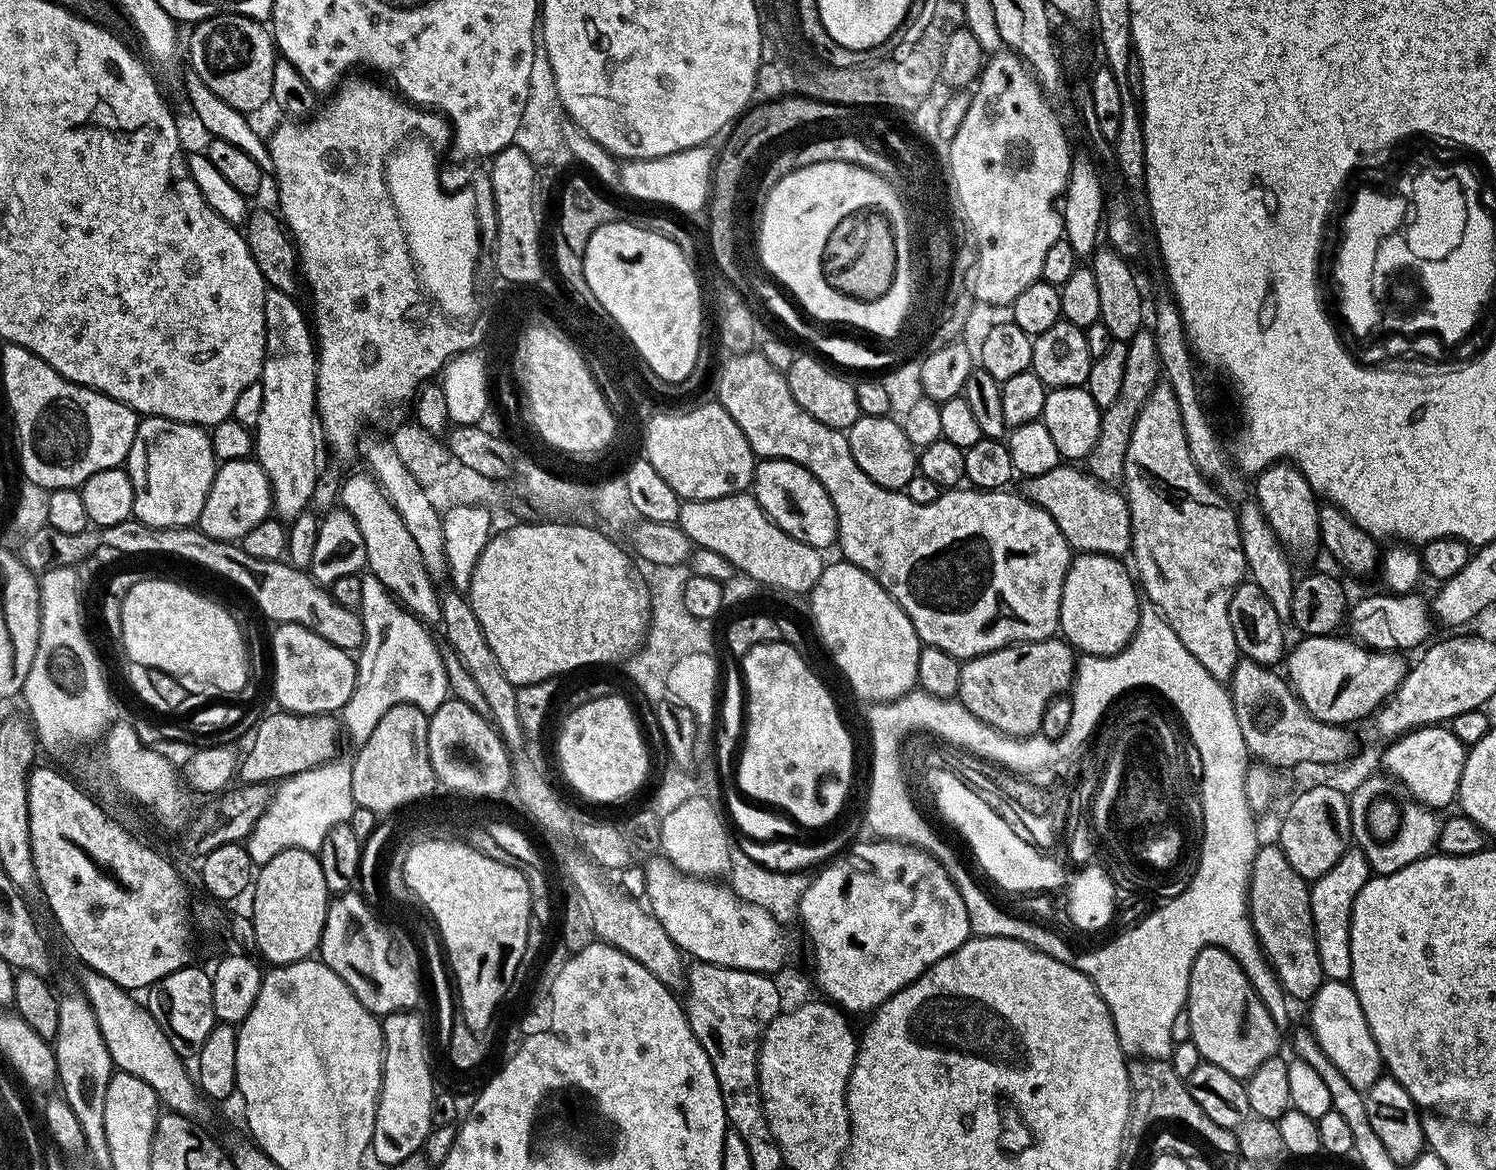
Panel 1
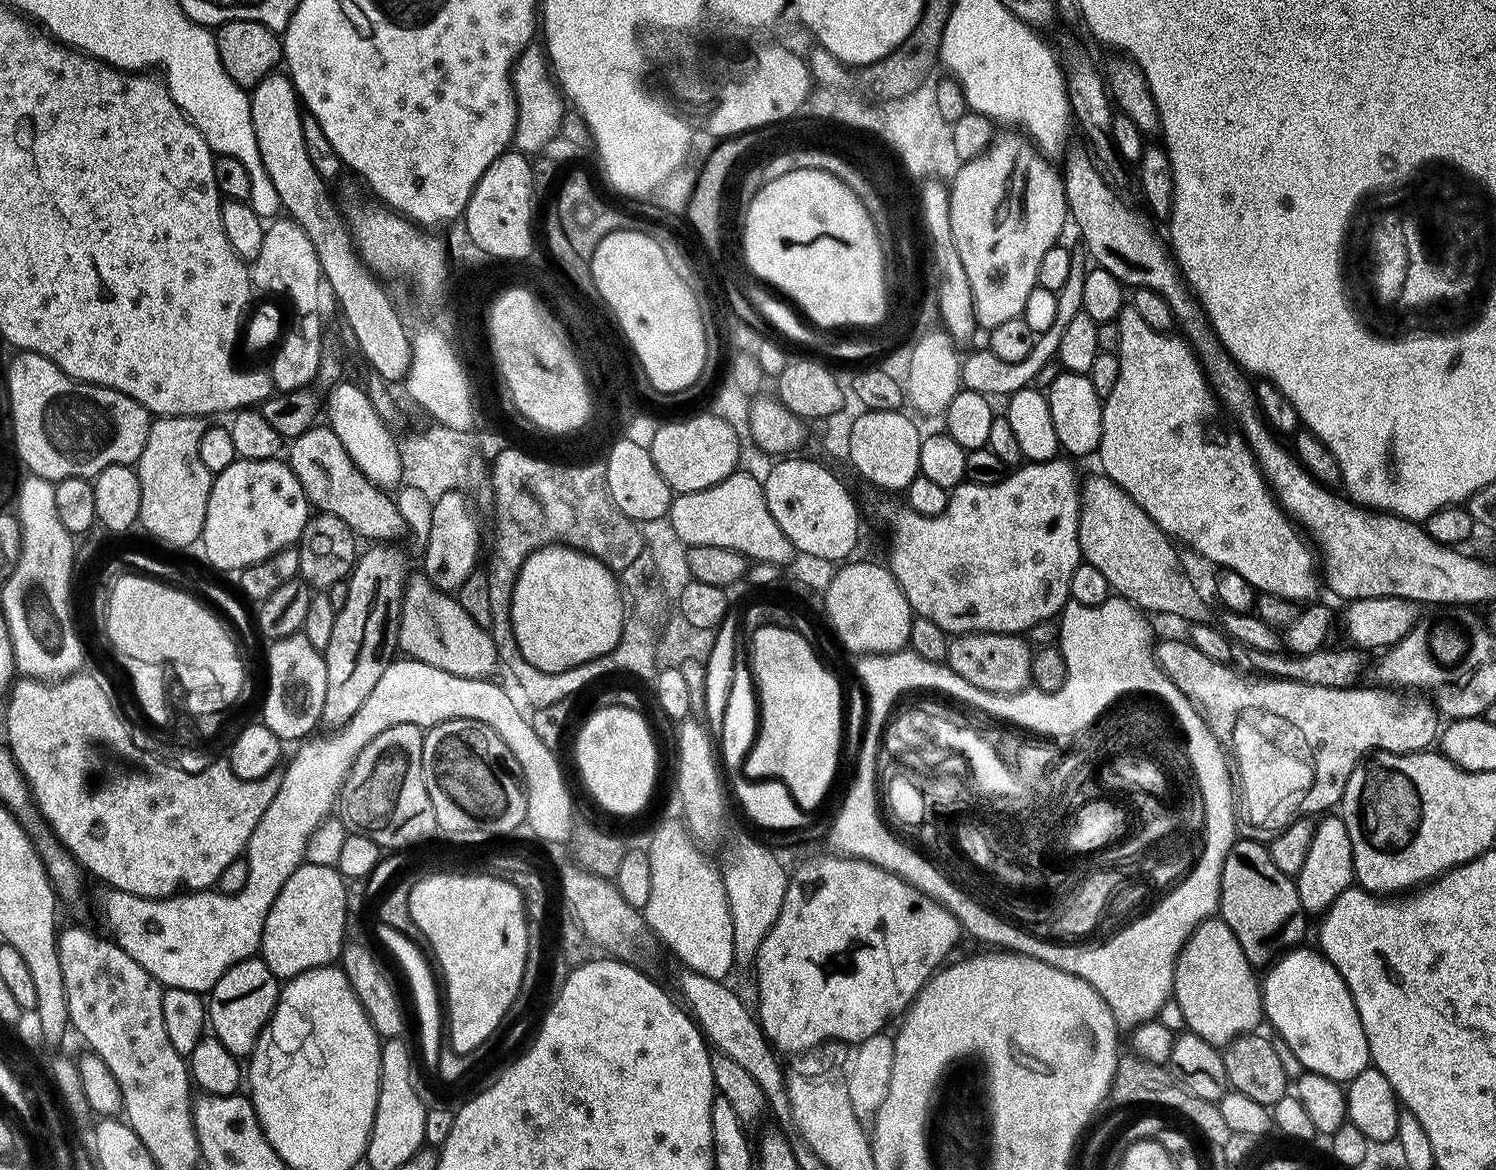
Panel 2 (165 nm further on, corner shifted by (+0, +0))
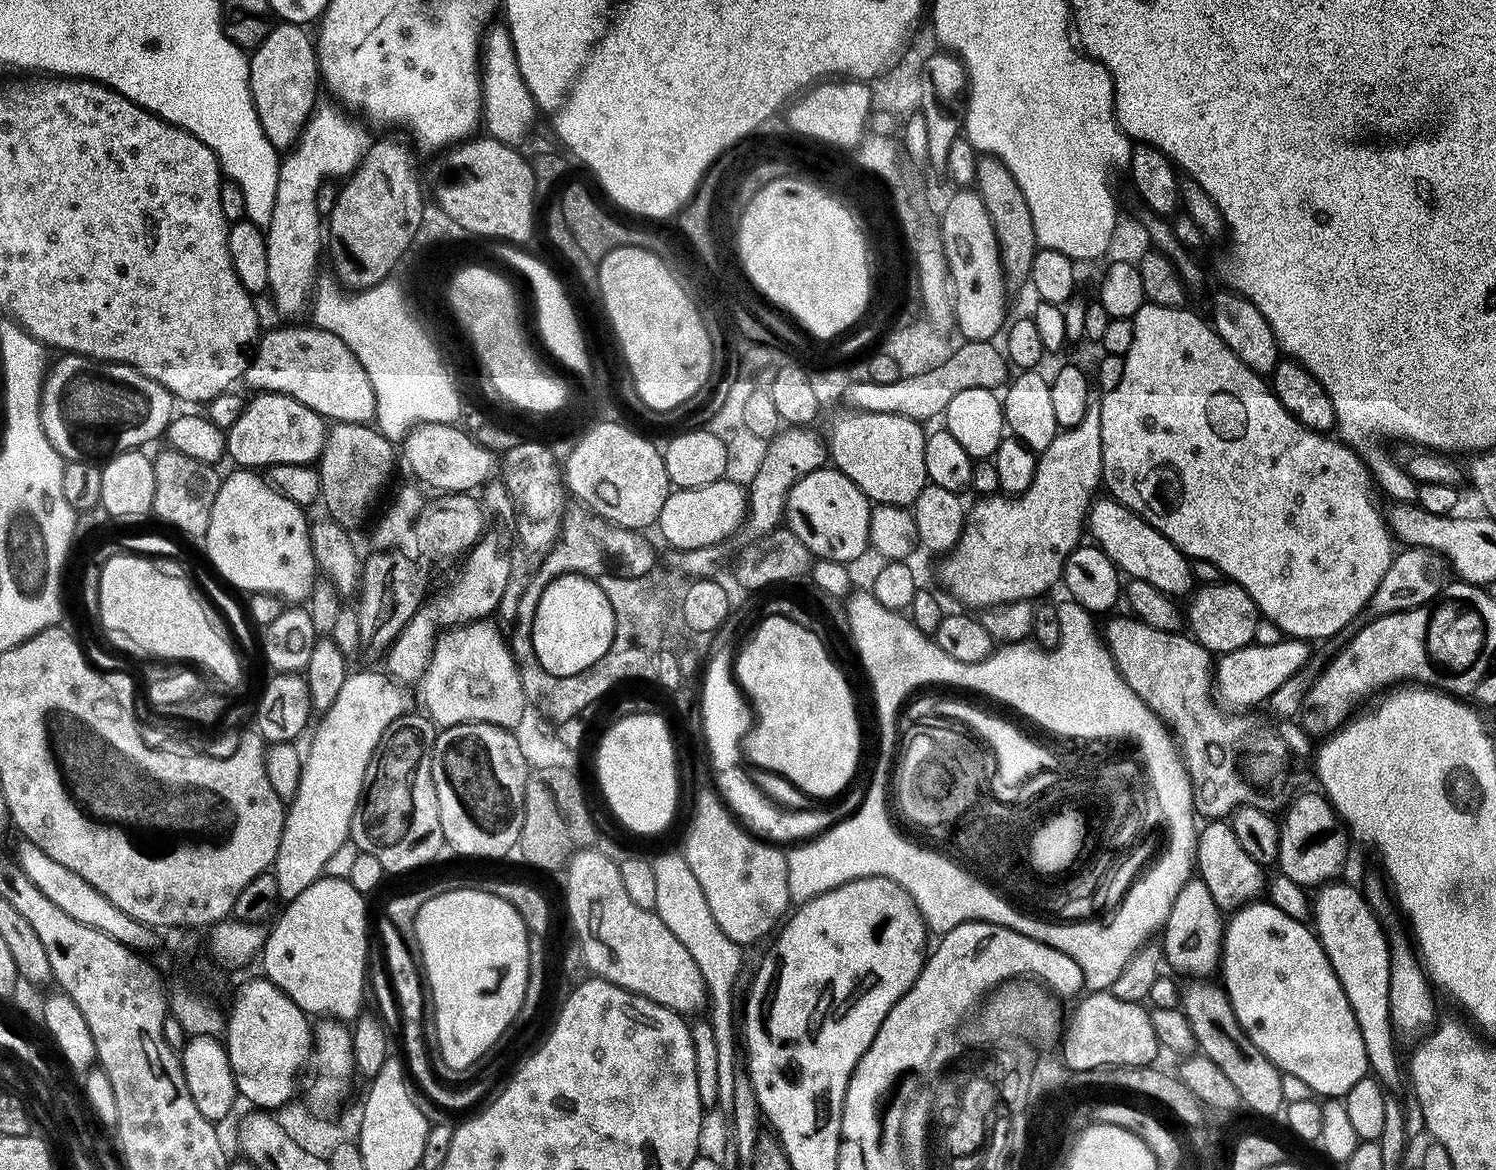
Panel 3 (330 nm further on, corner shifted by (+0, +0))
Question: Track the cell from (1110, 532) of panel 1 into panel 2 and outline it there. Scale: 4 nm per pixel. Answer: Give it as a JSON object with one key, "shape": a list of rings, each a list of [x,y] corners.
{"shape":[[[1095,475],[1080,485],[1078,542],[1083,563],[1094,566],[1115,595],[1123,596],[1145,613],[1177,616],[1191,625],[1209,623],[1213,619],[1212,608],[1192,585],[1191,578],[1184,576],[1177,545],[1122,486],[1108,476]]]}

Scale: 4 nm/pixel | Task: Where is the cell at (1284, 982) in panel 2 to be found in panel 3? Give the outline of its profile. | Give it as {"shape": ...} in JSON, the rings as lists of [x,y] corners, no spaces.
{"shape":[[[1253,902],[1237,908],[1227,921],[1219,967],[1219,971],[1224,972],[1222,987],[1250,1042],[1254,1042],[1254,1046],[1258,1046],[1270,1062],[1277,1064],[1281,1073],[1301,1080],[1312,1091],[1309,1093],[1317,1097],[1343,1098],[1350,1086],[1354,1086],[1354,1082],[1361,1080],[1369,1071],[1354,1010],[1350,1010],[1350,1002],[1344,999],[1342,986],[1315,931],[1304,920],[1294,919],[1278,906],[1269,902],[1260,903]]]}

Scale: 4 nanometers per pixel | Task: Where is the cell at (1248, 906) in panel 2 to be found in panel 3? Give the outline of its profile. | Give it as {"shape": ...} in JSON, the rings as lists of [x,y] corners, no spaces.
{"shape":[[[1223,819],[1208,820],[1199,829],[1196,837],[1194,868],[1198,873],[1198,878],[1206,882],[1206,890],[1210,890],[1214,902],[1224,914],[1231,914],[1237,908],[1253,903],[1259,897],[1256,895],[1259,892],[1263,893],[1266,888],[1265,869],[1258,862],[1254,862],[1254,858],[1250,858],[1246,850],[1242,850],[1238,838],[1234,838],[1231,823]]]}

